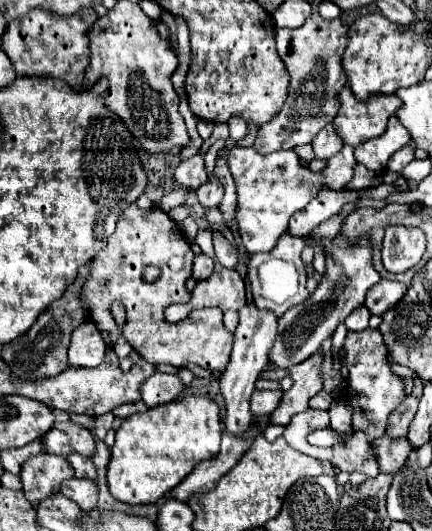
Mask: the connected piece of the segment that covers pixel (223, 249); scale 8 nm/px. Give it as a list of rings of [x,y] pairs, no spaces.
[[[219,230],[213,232],[213,246],[215,246],[217,262],[219,262],[221,266],[225,266],[225,268],[237,268],[239,252],[235,250],[235,246],[233,246]]]

